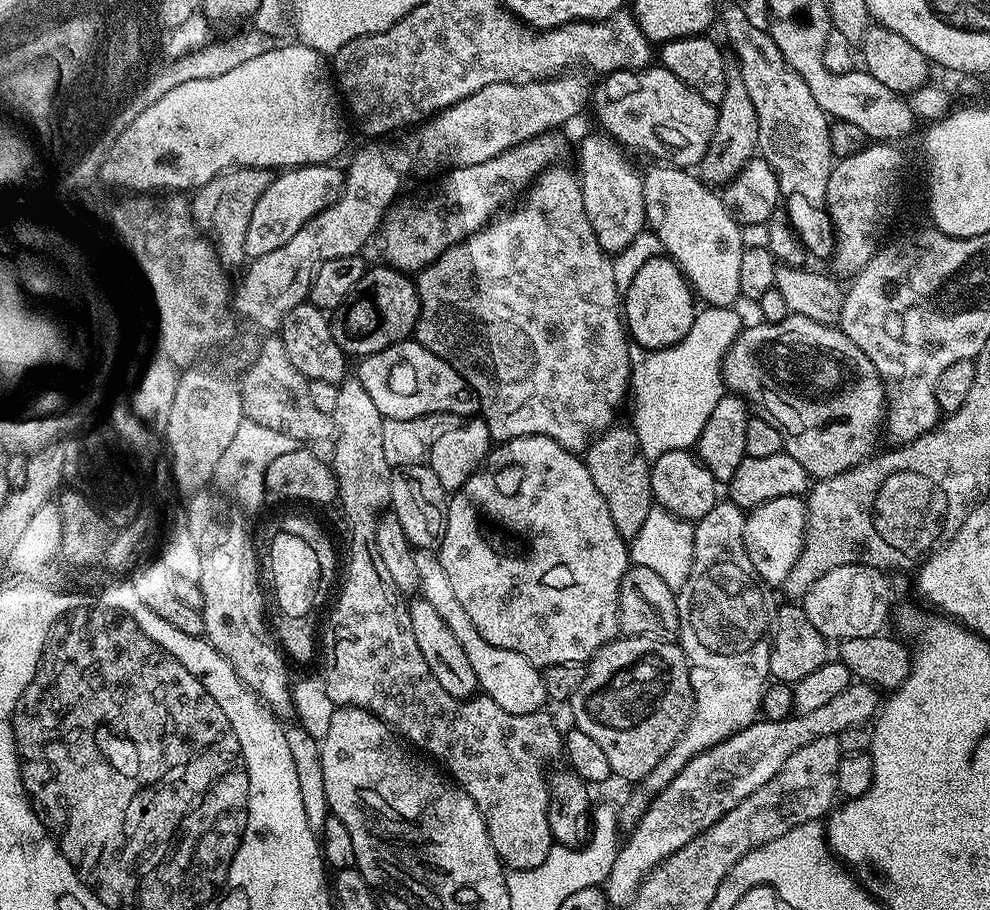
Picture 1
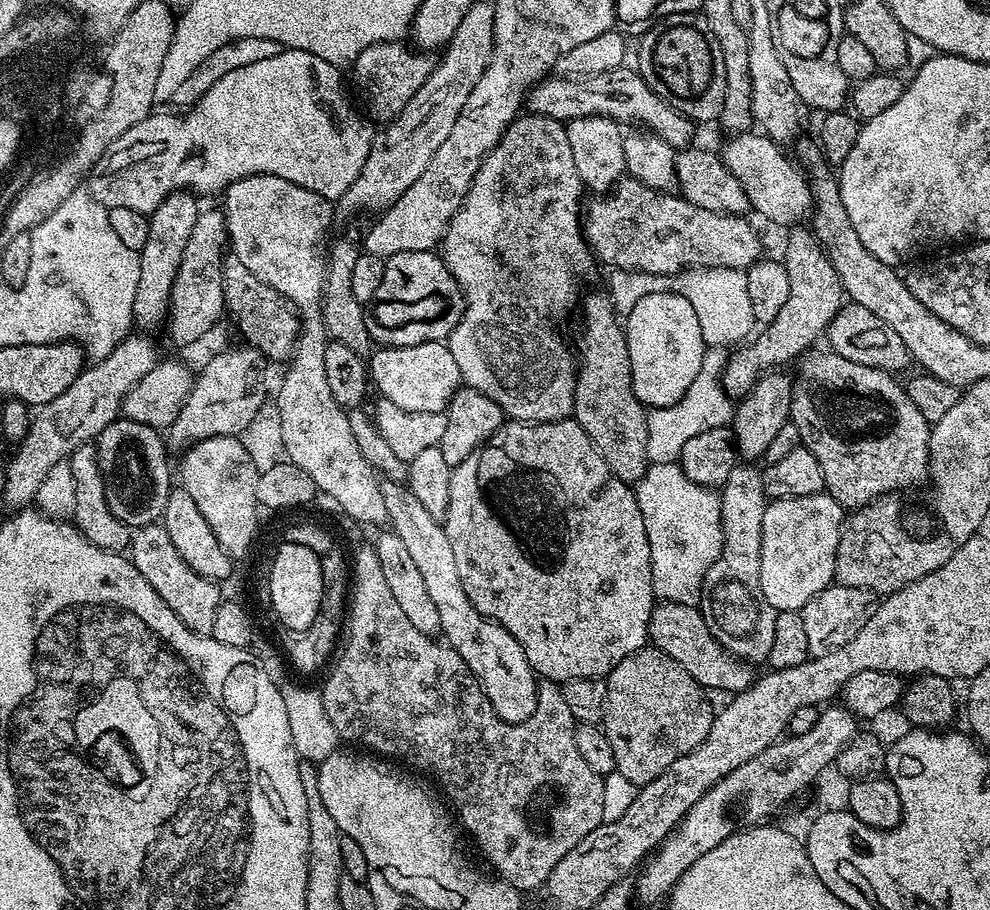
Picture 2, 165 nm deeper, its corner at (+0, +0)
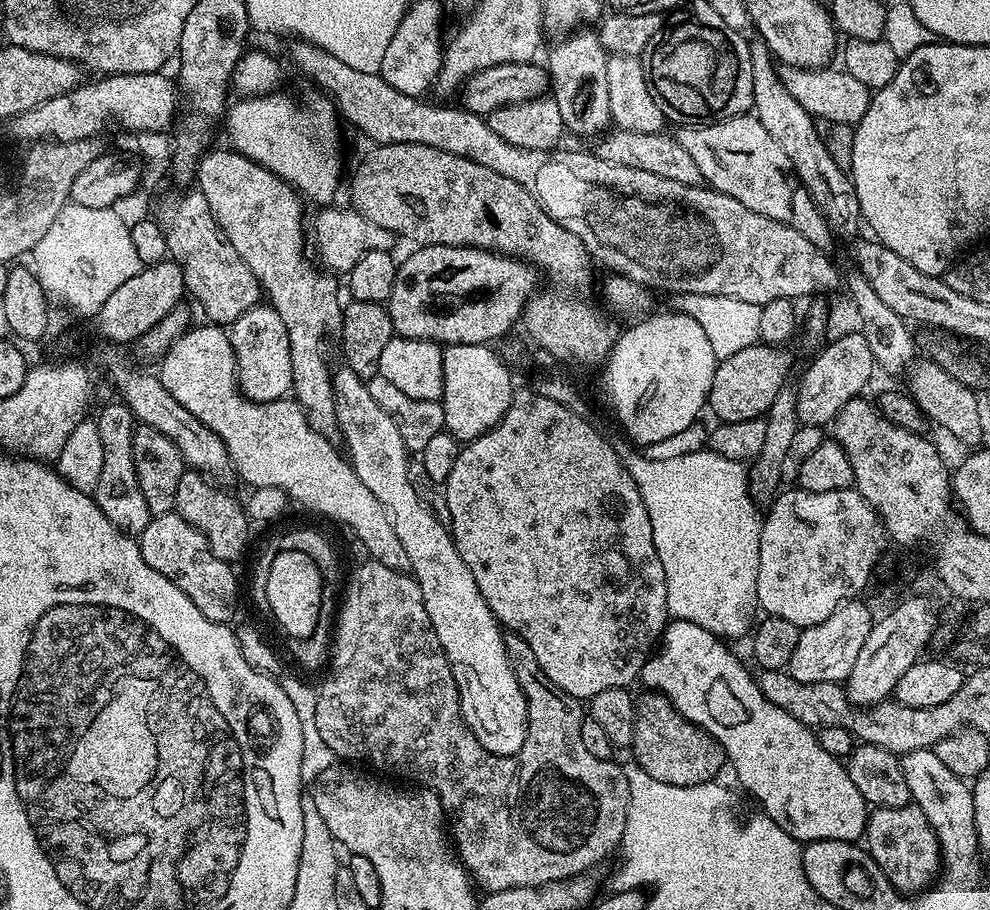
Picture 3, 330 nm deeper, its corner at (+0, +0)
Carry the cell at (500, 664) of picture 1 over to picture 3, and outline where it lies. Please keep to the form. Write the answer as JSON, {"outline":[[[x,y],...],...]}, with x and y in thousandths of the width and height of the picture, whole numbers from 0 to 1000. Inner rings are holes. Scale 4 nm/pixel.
{"outline":[[[349,402],[336,408],[335,427],[339,473],[342,482],[347,482],[345,492],[349,504],[358,521],[366,525],[374,543],[378,543],[390,560],[398,587],[406,591],[410,613],[414,613],[415,632],[420,634],[426,648],[430,675],[434,675],[438,697],[442,697],[442,705],[457,733],[465,764],[465,787],[492,826],[500,831],[522,831],[531,815],[535,779],[529,756],[513,726],[505,682],[495,666],[491,666],[491,657],[487,657],[475,622],[467,618],[456,584],[444,576],[419,541],[411,520],[414,498],[406,486],[406,477],[402,477],[402,468],[398,468],[398,459],[374,437],[369,418]]]}

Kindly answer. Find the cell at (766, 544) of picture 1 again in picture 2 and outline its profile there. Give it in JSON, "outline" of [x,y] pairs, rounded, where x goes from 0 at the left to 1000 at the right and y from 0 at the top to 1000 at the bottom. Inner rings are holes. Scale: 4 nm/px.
{"outline":[[[835,540],[814,543],[810,547],[780,549],[770,565],[770,618],[768,643],[774,662],[785,673],[808,673],[818,657],[822,657],[844,636],[844,610],[848,587],[855,575],[855,559]]]}

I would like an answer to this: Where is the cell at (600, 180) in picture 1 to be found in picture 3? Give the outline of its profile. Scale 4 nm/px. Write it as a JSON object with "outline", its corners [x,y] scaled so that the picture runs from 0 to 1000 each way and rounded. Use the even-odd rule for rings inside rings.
{"outline":[[[583,33],[561,45],[558,58],[552,65],[556,85],[556,101],[564,112],[568,134],[575,146],[582,149],[605,151],[615,144],[616,95],[612,90],[612,73],[615,58],[608,51],[602,33]]]}

